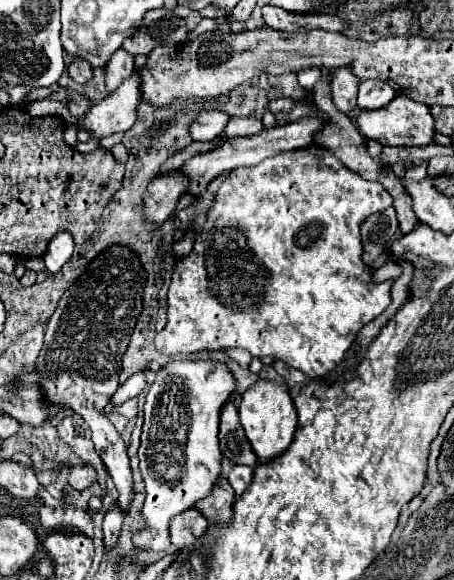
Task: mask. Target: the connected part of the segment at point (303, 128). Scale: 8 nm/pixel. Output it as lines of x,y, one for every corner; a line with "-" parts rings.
301,118
301,120
295,120
287,126
281,126
281,128
267,128
255,136
235,136
231,140
225,140
221,146
209,150
209,152
203,152
203,154
197,154
193,158
189,158
179,170
183,172
185,178
189,178
189,186
185,190
185,194
191,194
191,196
197,196
201,194
207,184
217,178
219,174
223,172
231,172
233,168
239,168
239,166
255,166
259,164
261,160
269,158
269,156
277,156
281,152
287,152
287,150
297,150
297,148
307,148
313,144
313,136
325,126
327,122
323,118

